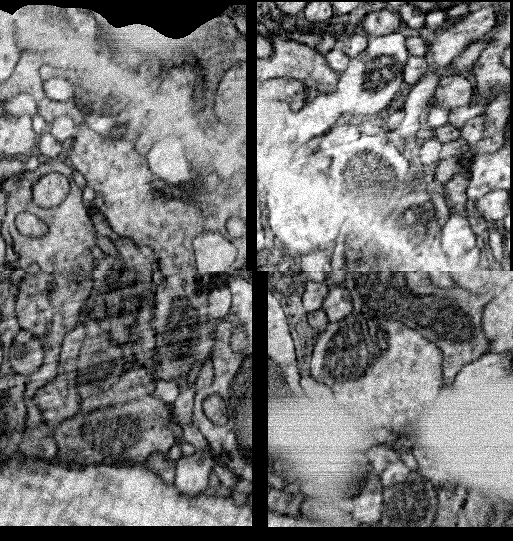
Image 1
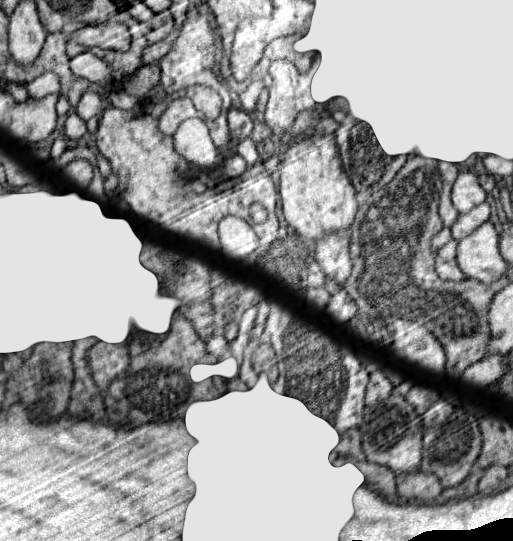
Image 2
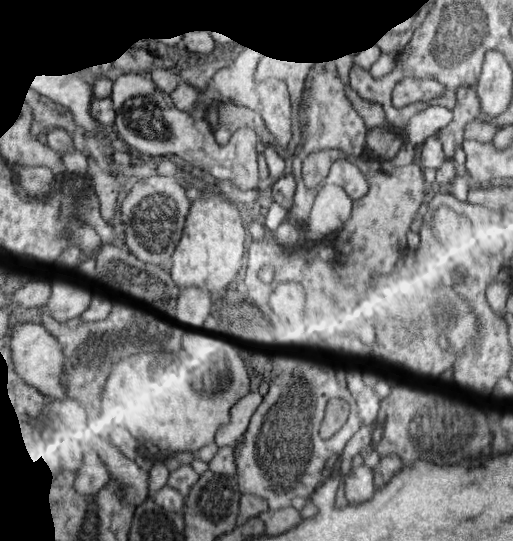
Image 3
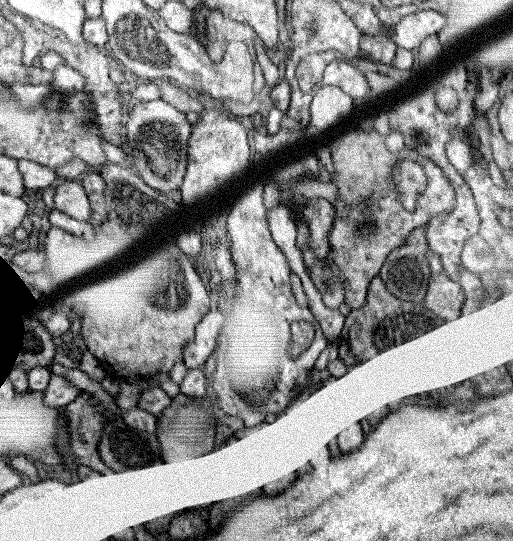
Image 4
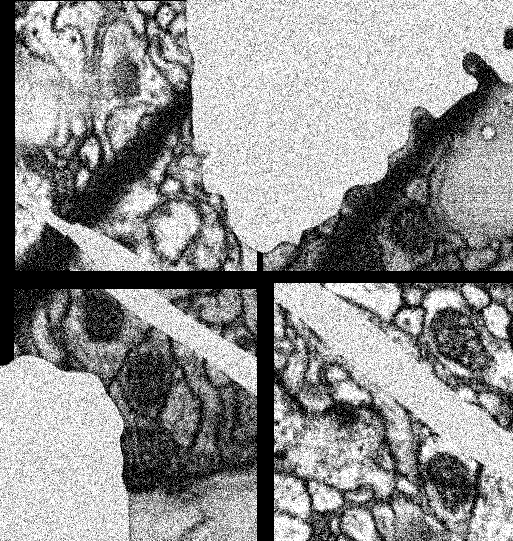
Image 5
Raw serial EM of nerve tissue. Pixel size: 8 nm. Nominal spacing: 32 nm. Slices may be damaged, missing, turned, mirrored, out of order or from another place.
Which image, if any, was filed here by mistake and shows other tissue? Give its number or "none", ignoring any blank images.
none

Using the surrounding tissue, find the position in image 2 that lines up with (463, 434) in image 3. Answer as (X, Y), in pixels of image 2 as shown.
(135, 395)

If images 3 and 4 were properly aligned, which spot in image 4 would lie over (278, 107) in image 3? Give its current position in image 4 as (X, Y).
(266, 18)

